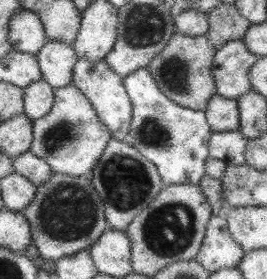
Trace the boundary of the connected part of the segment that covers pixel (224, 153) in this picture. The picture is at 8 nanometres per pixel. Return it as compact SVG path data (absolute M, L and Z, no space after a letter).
M242 131L214 132L211 138L211 156L228 164L247 163L247 149L251 139Z

